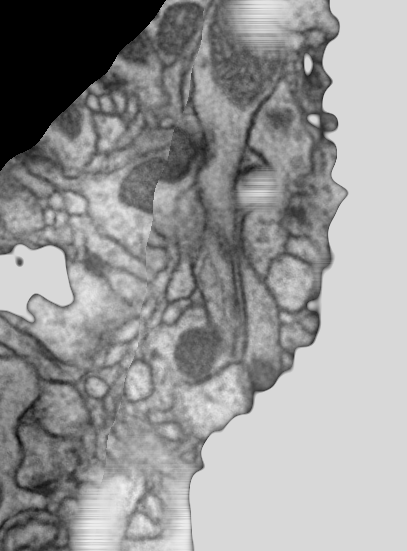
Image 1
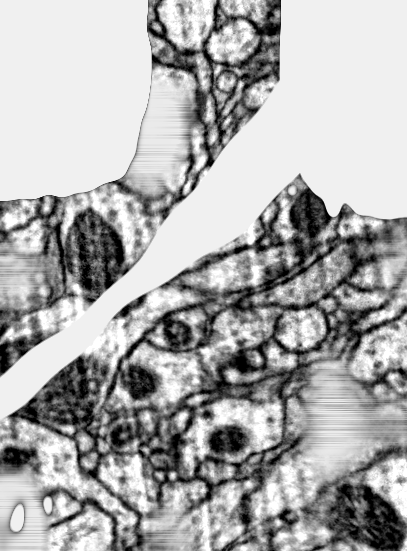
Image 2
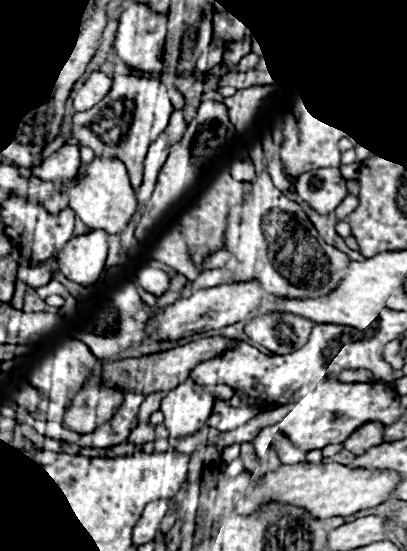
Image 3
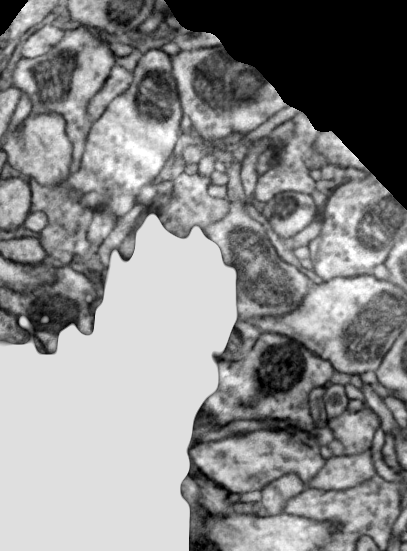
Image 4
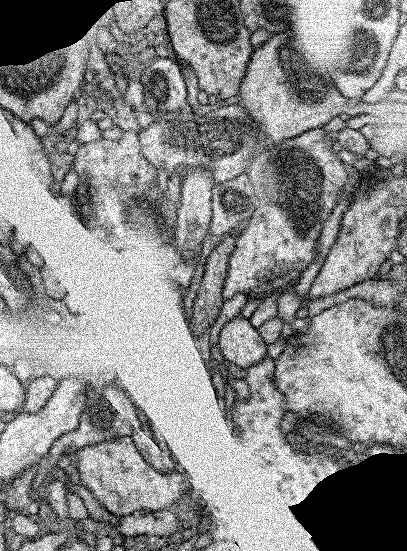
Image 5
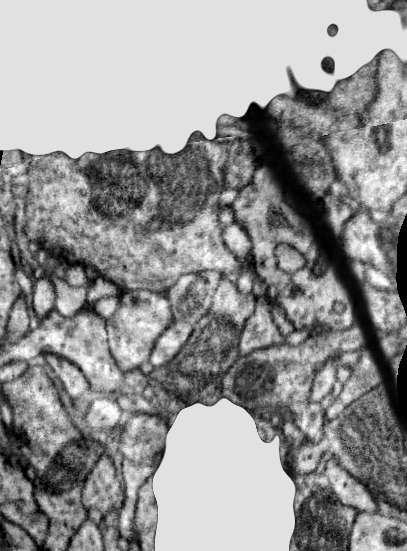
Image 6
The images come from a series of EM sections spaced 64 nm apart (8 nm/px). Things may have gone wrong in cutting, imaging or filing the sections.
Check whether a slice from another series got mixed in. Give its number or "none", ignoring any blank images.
6

